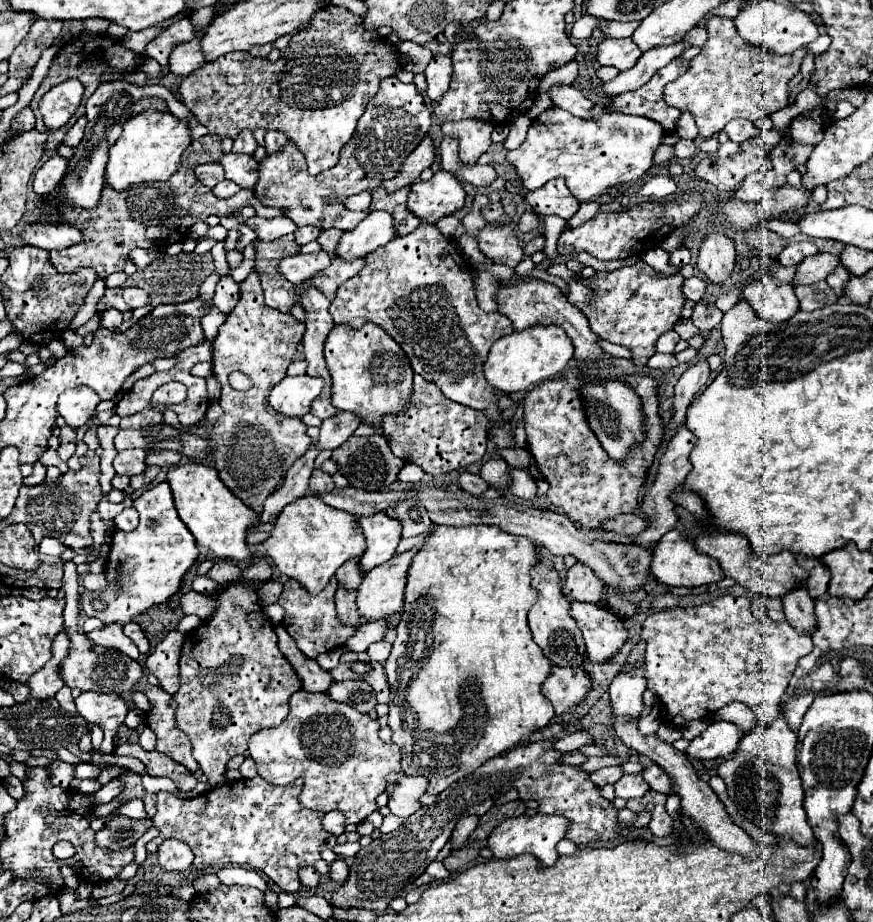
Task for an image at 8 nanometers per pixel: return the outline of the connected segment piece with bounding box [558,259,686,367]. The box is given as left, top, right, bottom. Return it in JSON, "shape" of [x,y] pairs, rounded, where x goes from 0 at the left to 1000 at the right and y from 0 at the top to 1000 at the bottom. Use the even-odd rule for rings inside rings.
{"shape":[[[735,281],[706,294],[683,294],[683,298],[676,303],[655,296],[644,285],[639,292],[639,300],[646,303],[651,309],[648,324],[674,344],[678,359],[699,372],[719,376],[726,383],[724,394],[731,398],[738,398],[742,389],[751,383],[754,366],[772,357],[786,326],[779,318],[779,309],[784,307],[784,300],[779,296],[765,303],[756,303]]]}

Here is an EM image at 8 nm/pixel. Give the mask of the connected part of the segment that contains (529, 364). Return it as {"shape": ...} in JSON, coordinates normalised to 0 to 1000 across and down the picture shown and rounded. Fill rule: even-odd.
{"shape":[[[612,352],[603,359],[591,359],[586,363],[577,363],[566,370],[561,376],[559,389],[554,394],[554,409],[557,413],[577,426],[591,426],[591,424],[605,424],[612,418],[635,411],[639,405],[646,402],[651,392],[655,389],[658,374],[655,368],[646,361],[644,355],[630,352]]]}

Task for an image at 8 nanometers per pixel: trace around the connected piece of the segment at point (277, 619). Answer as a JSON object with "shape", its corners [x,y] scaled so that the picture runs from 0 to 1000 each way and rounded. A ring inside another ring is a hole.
{"shape":[[[312,654],[312,656],[305,656],[305,658],[302,658],[302,667],[305,667],[307,674],[312,674],[314,678],[318,678],[318,676],[323,676],[323,671],[325,671],[325,661],[323,661],[323,656]]]}

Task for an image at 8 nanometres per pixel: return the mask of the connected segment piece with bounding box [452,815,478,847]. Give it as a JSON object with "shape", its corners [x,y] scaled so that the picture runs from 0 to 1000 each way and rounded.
{"shape":[[[536,884],[536,886],[529,886],[525,893],[522,893],[522,899],[520,899],[520,906],[518,906],[518,912],[520,912],[520,919],[529,919],[536,903],[543,901],[543,897],[548,895],[548,886],[545,884]]]}

